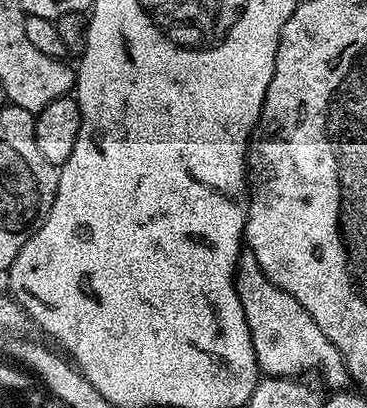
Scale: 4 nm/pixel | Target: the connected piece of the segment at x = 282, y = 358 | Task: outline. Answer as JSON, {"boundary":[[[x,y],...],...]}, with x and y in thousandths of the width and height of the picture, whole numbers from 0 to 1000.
{"boundary":[[[681,618],[651,625],[651,642],[640,650],[640,703],[646,725],[657,735],[657,755],[668,765],[668,784],[678,794],[678,824],[689,833],[695,880],[719,919],[744,926],[815,926],[837,922],[826,917],[842,914],[845,907],[861,907],[880,924],[894,958],[924,961],[943,949],[935,944],[948,944],[946,895],[929,863],[902,841],[896,824],[886,824],[886,814],[864,804],[853,775],[842,775],[842,765],[831,765],[831,755],[820,755],[820,745],[809,745],[798,725],[787,725],[787,716],[755,706],[755,696],[744,696],[717,674],[711,647],[700,647],[700,627],[689,627]]]}

